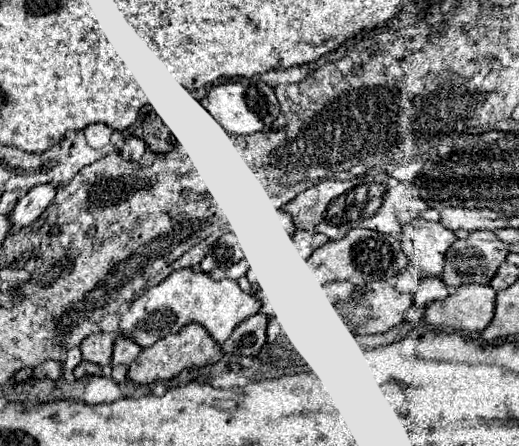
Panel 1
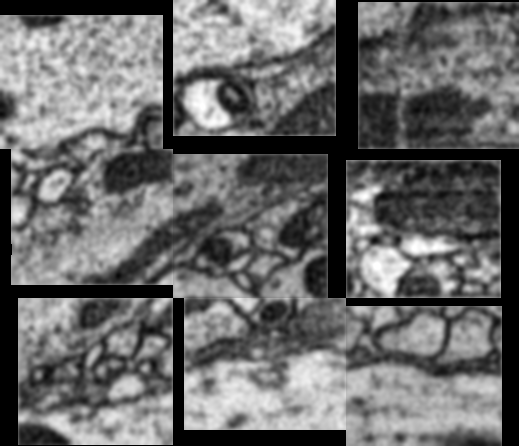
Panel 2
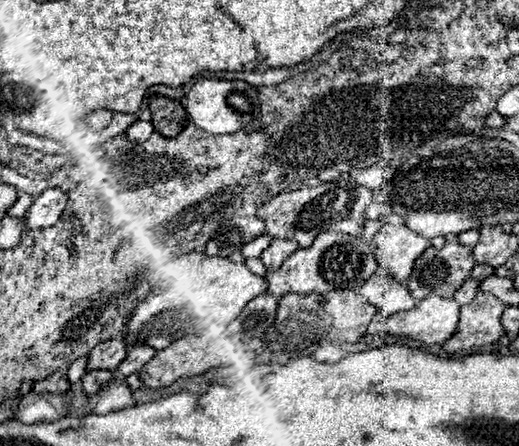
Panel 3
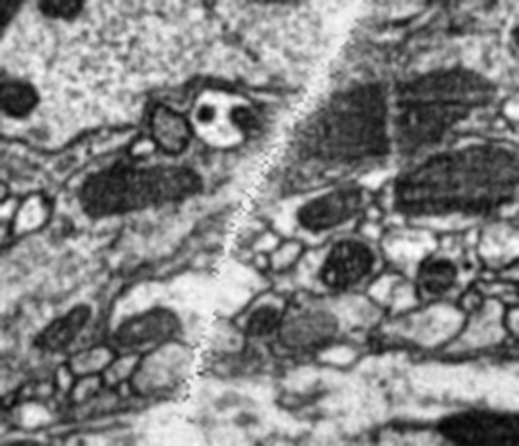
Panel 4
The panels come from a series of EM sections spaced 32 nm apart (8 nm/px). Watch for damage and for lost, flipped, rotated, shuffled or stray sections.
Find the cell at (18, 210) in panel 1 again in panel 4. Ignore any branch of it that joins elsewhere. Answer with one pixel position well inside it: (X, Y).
(34, 211)

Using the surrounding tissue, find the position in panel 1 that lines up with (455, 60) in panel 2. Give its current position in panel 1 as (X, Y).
(470, 41)

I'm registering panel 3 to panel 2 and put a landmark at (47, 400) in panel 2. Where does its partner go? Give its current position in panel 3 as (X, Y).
(35, 409)

